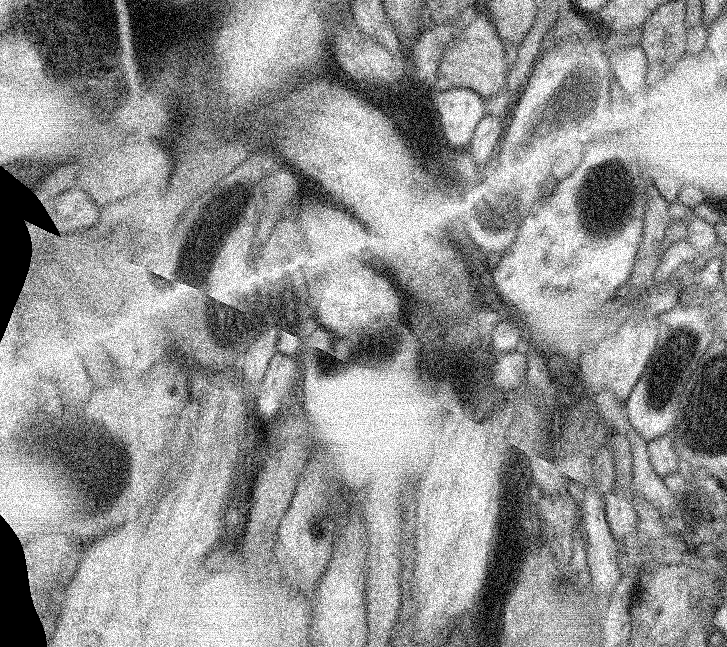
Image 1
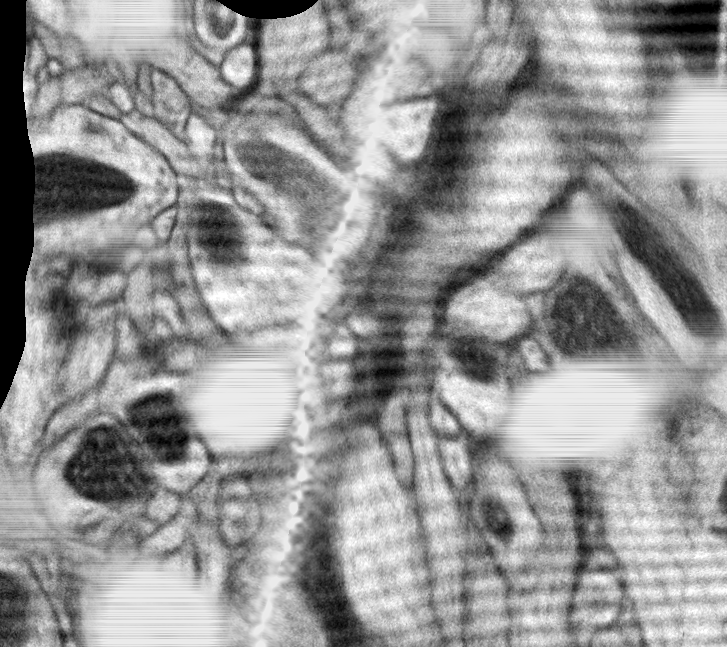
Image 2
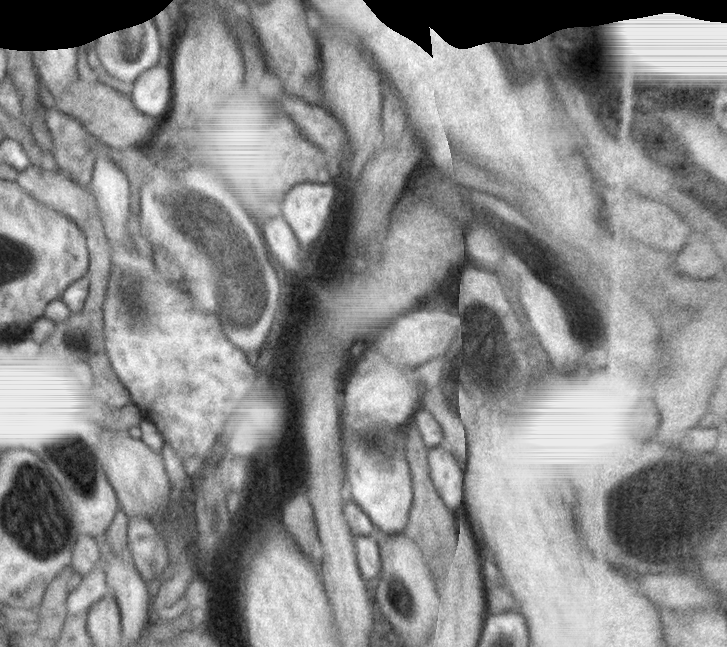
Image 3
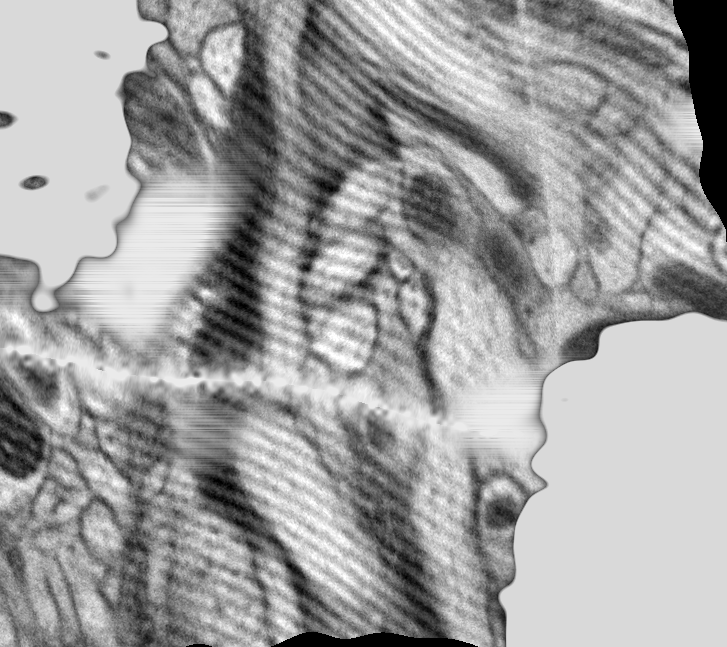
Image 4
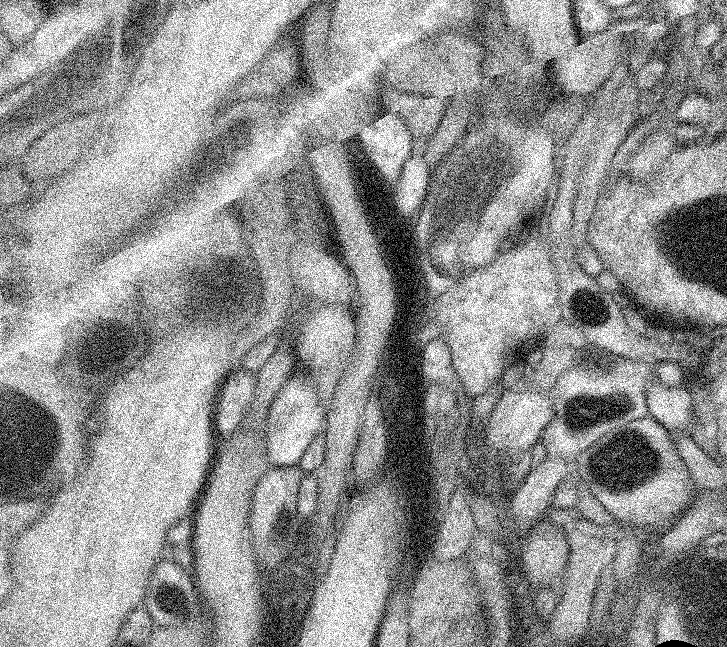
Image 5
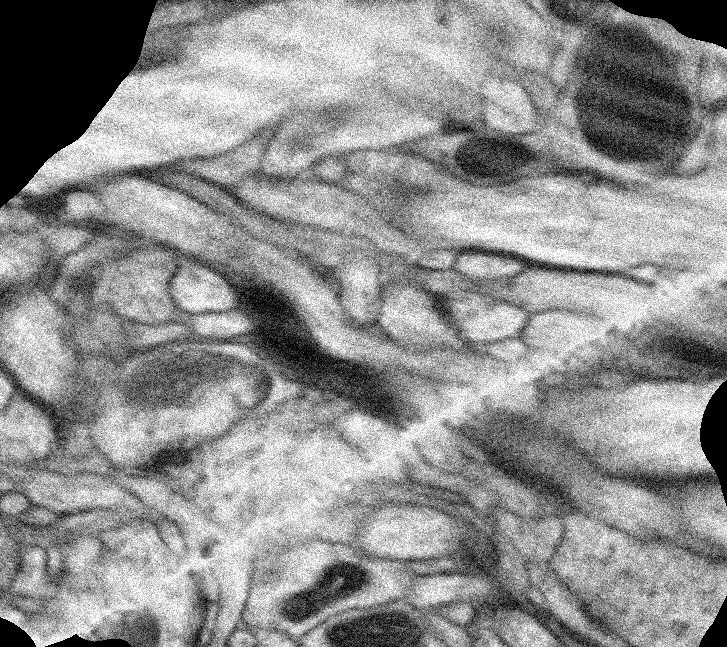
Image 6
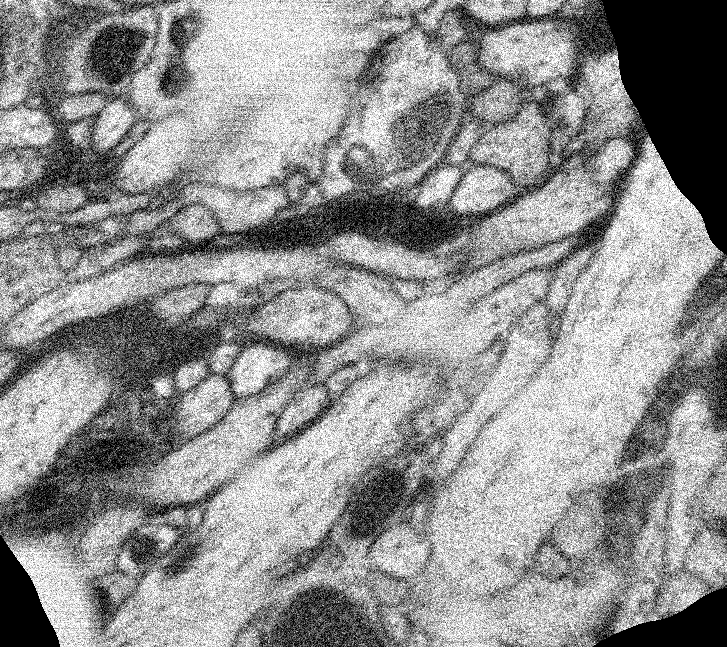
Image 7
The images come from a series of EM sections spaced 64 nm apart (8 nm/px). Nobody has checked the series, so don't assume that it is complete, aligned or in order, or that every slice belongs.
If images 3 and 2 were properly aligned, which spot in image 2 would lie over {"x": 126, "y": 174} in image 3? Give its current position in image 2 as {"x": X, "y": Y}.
{"x": 213, "y": 130}

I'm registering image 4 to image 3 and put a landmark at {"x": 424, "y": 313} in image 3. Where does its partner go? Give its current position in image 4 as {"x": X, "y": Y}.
{"x": 366, "y": 163}

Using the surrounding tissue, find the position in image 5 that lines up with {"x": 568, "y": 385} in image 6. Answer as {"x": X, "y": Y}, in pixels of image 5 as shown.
{"x": 344, "y": 517}

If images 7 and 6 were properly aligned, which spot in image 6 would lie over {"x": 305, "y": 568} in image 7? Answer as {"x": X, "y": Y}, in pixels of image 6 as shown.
{"x": 593, "y": 170}

